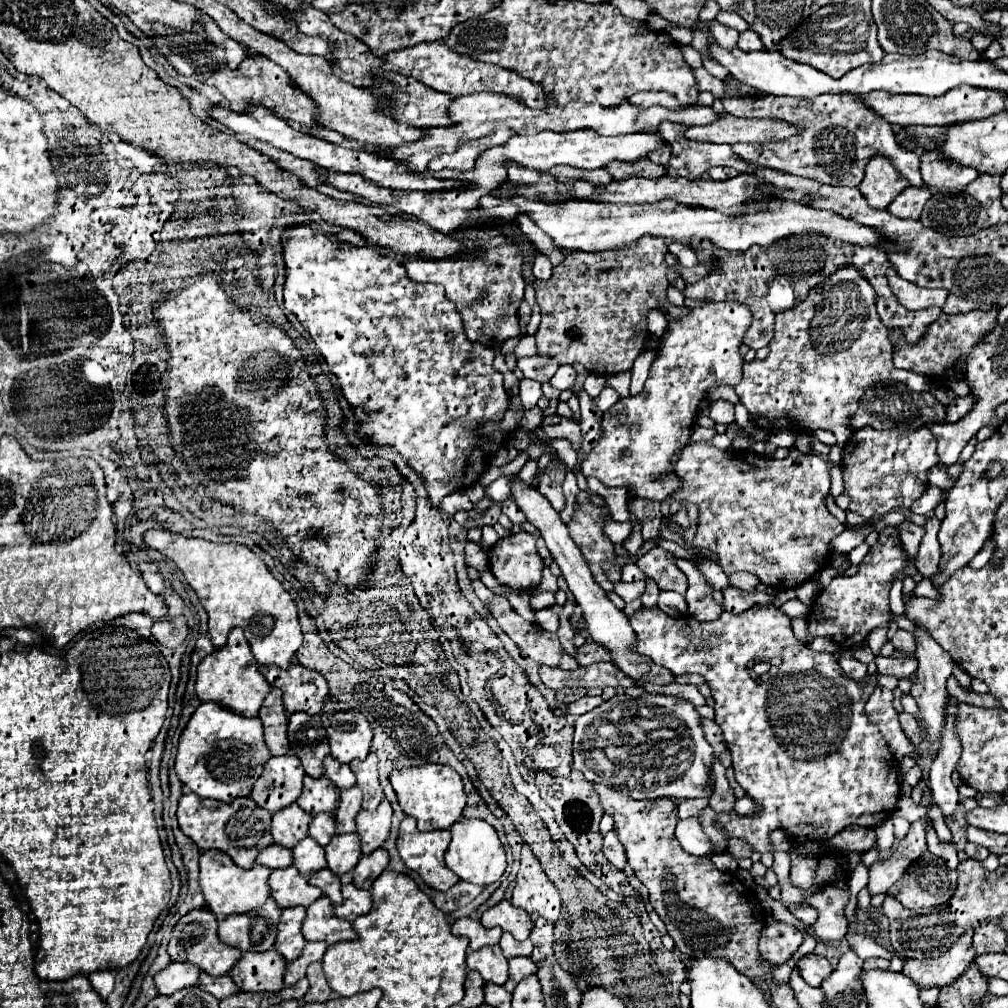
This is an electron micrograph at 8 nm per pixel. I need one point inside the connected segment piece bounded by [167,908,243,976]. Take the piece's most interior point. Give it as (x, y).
(194, 939)

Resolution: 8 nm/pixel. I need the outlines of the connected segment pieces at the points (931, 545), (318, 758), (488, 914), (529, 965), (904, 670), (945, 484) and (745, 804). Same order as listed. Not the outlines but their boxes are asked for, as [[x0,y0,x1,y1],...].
[[917,514,941,578],[289,712,329,778],[481,900,533,940],[505,956,537,992],[877,658,915,678],[929,468,953,490],[735,796,757,816]]

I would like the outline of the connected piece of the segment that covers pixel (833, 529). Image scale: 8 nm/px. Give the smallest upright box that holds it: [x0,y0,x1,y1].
[671,442,845,590]

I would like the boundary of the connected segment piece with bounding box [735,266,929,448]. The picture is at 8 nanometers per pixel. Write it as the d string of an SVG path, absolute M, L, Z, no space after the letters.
M853 266L839 268L827 282L809 292L805 302L799 302L787 312L775 318L775 336L769 344L769 356L765 360L754 359L743 363L741 382L735 392L741 404L749 412L751 424L765 430L795 430L795 432L815 432L819 428L831 430L837 436L837 446L843 448L851 440L851 418L859 406L863 390L879 380L899 380L915 392L927 392L929 382L923 374L897 370L893 366L893 346L889 342L889 332L881 324L875 310L875 290Z

